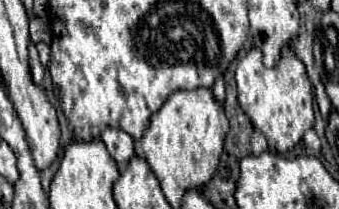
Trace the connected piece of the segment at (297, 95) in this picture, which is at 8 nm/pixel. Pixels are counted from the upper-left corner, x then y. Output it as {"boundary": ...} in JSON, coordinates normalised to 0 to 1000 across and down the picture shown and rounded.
{"boundary":[[[743,230],[708,297],[696,325],[696,411],[702,411],[702,488],[708,517],[720,526],[720,545],[732,555],[732,574],[749,593],[749,612],[761,612],[785,670],[791,699],[814,727],[850,727],[861,718],[897,651],[903,622],[914,622],[926,603],[926,526],[920,526],[920,402],[909,383],[903,325],[891,306],[891,287],[861,249],[861,239],[838,239],[826,297],[814,325],[785,325],[773,306],[773,249],[761,230]]]}

